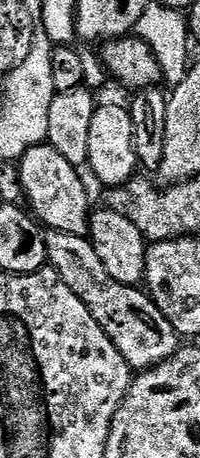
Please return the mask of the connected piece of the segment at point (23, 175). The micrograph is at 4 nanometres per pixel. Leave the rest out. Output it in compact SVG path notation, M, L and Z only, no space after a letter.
M48 143L33 145L23 153L16 165L18 179L22 183L25 200L33 216L46 229L59 229L65 233L83 234L88 227L88 208L86 209L86 189L78 178L79 170L60 151Z

